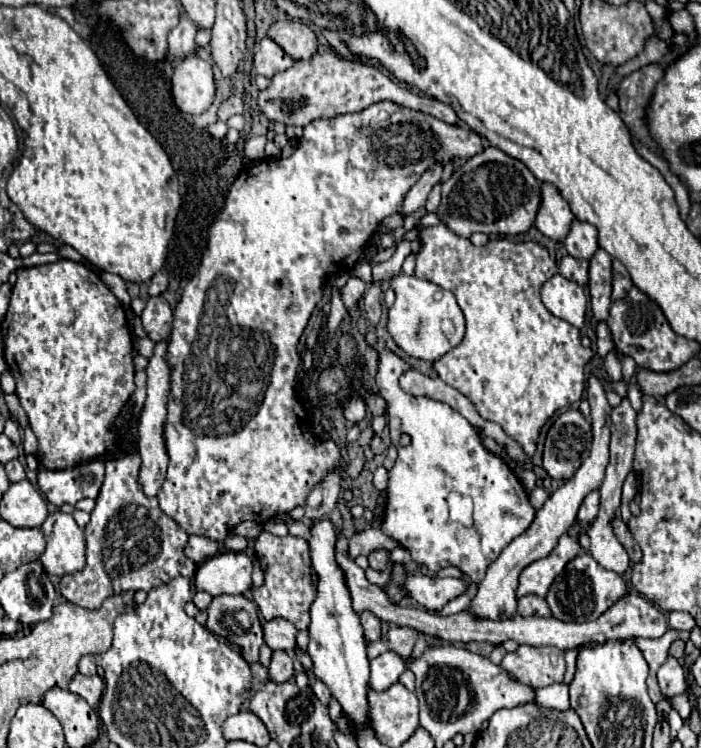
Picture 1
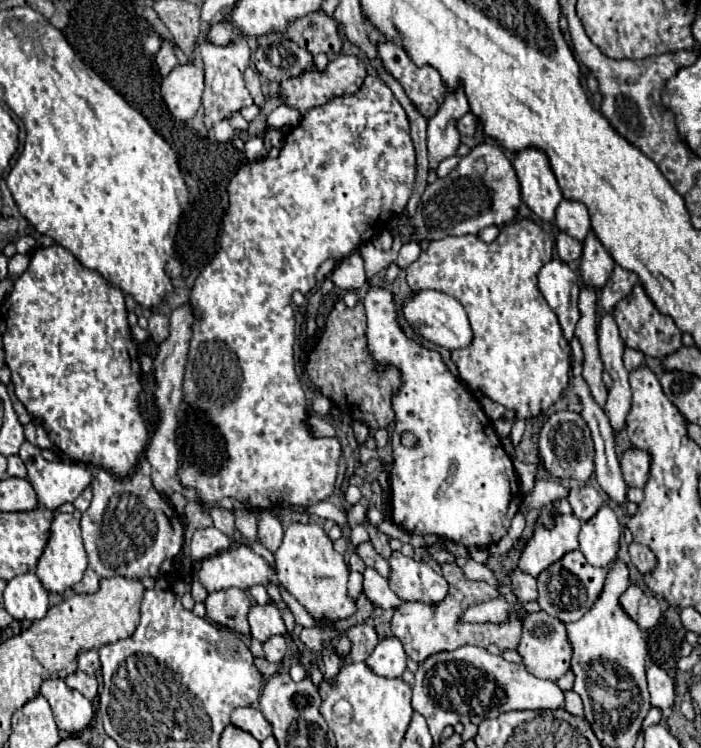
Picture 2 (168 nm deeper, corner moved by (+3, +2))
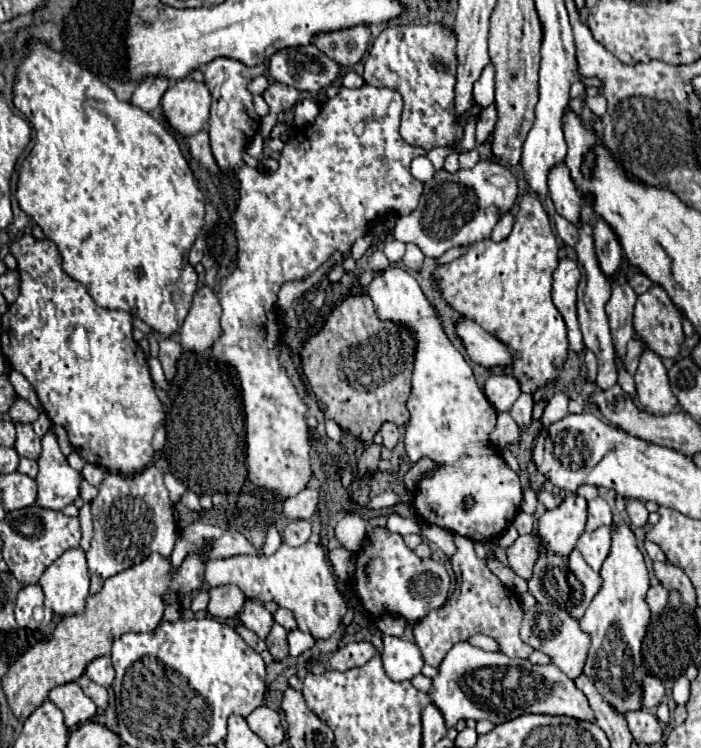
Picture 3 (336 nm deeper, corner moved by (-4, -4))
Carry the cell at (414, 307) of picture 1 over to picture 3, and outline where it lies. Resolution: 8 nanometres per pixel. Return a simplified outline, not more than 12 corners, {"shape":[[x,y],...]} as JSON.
{"shape":[[460,318],[456,336],[472,362],[502,366],[512,362],[508,346],[474,320]]}

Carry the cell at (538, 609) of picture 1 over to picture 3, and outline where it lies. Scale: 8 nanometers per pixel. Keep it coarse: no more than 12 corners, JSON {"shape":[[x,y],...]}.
{"shape":[[518,536],[506,548],[510,568],[524,580],[532,578],[536,542]]}

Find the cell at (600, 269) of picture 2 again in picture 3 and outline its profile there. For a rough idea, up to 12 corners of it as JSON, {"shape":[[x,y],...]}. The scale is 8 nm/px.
{"shape":[[600,216],[594,248],[600,270],[612,278],[622,266],[622,248]]}

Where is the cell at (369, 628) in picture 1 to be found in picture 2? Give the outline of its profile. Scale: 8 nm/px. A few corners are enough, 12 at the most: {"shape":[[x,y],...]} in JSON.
{"shape":[[367,624],[345,632],[351,648],[345,662],[363,662],[379,642]]}

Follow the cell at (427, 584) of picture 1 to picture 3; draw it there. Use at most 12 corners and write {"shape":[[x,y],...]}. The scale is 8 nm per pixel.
{"shape":[[386,528],[356,556],[372,616],[408,622],[440,608],[446,568]]}

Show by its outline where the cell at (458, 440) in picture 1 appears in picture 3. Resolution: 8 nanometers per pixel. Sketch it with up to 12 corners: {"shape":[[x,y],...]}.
{"shape":[[418,282],[368,286],[416,340],[410,462],[426,524],[496,540],[522,502],[496,410]]}

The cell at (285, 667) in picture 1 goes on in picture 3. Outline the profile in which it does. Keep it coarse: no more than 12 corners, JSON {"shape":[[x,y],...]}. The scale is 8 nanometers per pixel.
{"shape":[[274,624],[268,646],[274,660],[288,658],[288,632]]}

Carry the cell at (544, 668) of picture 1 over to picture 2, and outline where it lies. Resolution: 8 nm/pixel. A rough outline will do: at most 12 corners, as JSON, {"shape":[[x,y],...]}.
{"shape":[[529,612],[517,652],[539,678],[571,668],[565,622]]}

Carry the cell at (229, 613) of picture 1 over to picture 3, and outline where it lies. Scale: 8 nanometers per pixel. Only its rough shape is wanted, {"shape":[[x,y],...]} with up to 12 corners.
{"shape":[[238,586],[210,592],[208,612],[220,620],[238,620],[246,594]]}

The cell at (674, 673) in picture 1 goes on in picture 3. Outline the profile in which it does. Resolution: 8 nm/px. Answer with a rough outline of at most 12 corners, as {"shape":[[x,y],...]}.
{"shape":[[656,676],[644,678],[644,708],[658,706],[666,688]]}

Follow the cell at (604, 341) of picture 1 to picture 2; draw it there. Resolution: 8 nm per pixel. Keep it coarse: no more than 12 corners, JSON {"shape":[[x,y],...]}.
{"shape":[[615,266],[599,296],[601,314],[609,312],[639,282],[635,272]]}

